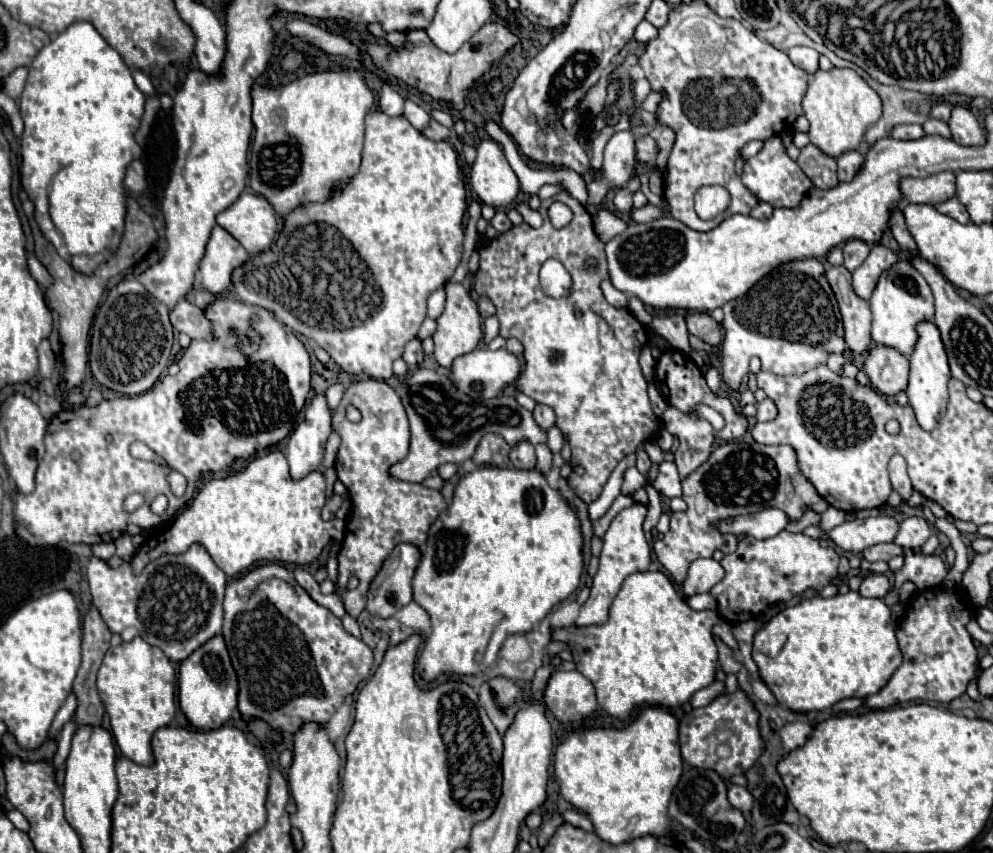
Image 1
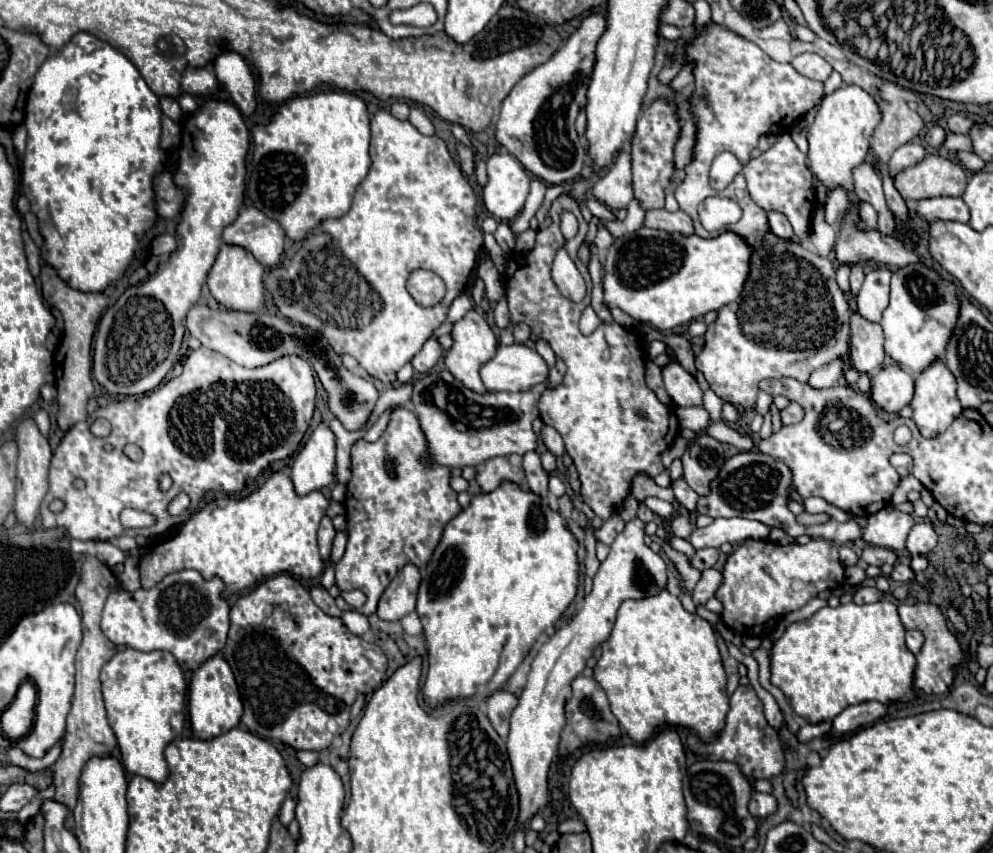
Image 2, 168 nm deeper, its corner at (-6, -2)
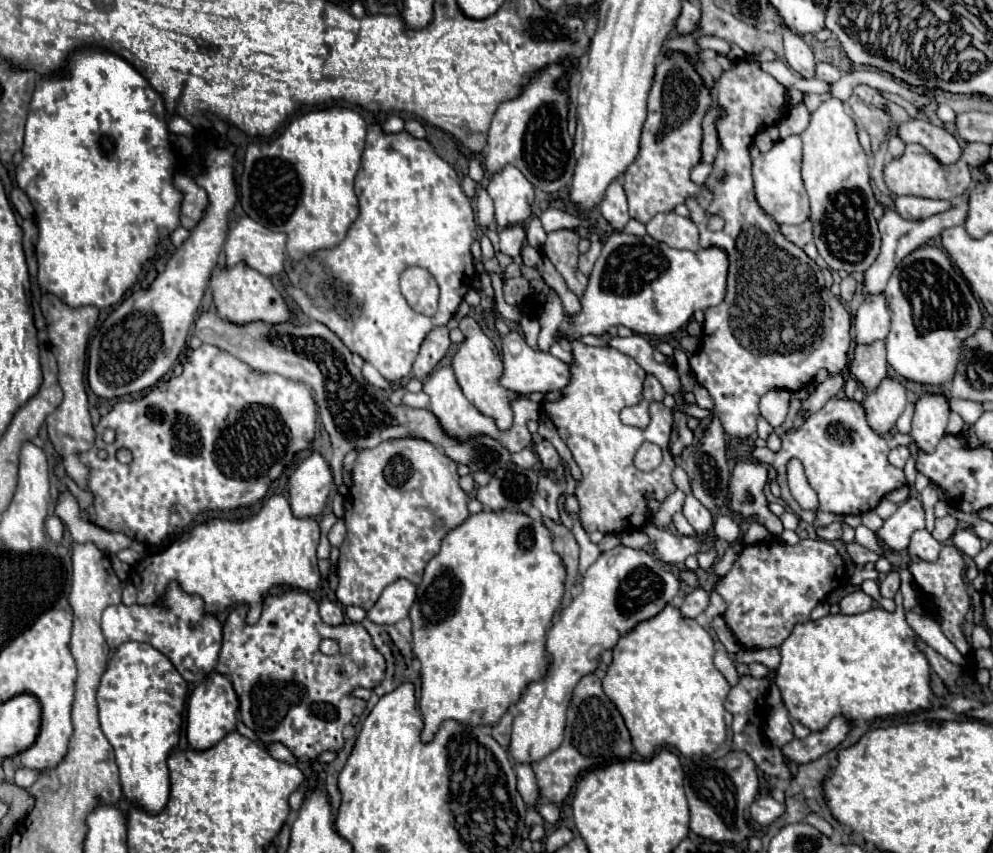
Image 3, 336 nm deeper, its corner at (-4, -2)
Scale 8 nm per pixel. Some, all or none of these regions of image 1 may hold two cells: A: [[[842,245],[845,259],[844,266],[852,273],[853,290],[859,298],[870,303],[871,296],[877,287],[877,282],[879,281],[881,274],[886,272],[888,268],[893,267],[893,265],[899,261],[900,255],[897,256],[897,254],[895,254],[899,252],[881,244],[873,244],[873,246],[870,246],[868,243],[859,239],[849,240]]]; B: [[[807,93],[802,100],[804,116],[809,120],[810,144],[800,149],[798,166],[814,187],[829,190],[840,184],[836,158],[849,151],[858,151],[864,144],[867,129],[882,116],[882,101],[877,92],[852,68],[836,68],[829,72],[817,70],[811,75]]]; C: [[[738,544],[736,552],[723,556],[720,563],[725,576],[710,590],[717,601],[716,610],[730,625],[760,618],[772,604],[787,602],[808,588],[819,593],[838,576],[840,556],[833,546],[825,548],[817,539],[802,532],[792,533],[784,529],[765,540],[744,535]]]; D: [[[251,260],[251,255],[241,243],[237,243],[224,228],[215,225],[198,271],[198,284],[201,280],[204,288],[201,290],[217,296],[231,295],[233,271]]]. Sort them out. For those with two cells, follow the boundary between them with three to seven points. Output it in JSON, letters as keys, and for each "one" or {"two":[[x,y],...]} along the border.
{"A":{"two":[[871,246],[866,258],[851,272]]},"B":{"two":[[810,144],[816,145],[825,154],[835,159]]},"C":"one","D":"one"}

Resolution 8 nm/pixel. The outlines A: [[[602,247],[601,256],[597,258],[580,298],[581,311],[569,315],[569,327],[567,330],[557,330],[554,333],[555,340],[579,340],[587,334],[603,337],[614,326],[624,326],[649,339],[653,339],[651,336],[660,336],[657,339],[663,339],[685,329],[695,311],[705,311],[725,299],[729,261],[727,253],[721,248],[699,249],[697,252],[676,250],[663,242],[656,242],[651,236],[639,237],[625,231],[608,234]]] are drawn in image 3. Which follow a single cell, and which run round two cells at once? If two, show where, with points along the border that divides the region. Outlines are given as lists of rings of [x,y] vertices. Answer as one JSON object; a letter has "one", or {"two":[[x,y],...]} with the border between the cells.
{"A":"one"}

